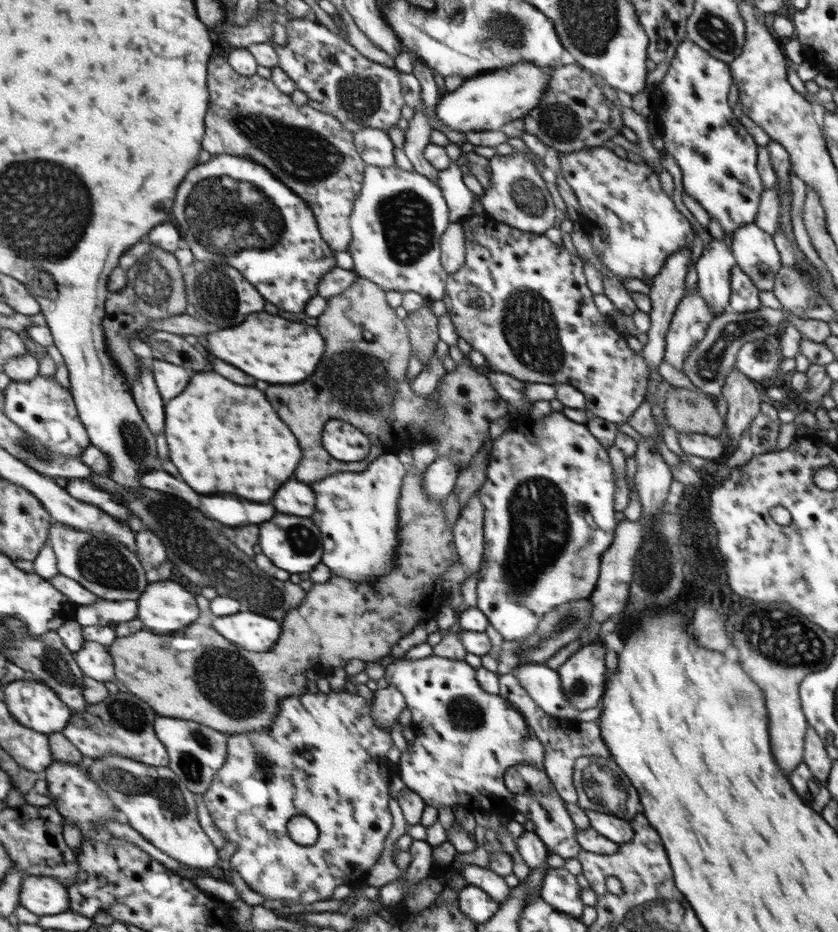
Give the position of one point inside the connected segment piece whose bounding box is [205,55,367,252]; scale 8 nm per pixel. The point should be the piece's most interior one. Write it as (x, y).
(311, 151)

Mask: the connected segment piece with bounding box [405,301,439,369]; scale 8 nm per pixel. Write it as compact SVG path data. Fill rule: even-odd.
M429 301L418 310L407 313L405 324L408 326L408 340L412 342L412 351L422 362L423 369L433 356L433 348L437 338L437 319L431 308Z

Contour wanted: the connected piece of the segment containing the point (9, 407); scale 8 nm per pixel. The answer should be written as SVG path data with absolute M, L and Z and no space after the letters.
M39 373L35 379L28 381L11 381L4 393L5 415L51 452L58 452L63 456L81 456L92 445L88 429L78 413L72 390L63 388L53 377Z

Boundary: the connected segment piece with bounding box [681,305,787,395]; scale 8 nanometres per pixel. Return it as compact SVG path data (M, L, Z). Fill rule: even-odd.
M762 305L752 312L734 313L728 309L724 313L717 314L709 323L704 339L685 356L681 372L689 378L695 388L700 388L701 392L719 395L725 377L734 368L739 347L747 342L765 339L766 336L775 334L779 328L779 322L786 318L786 314L787 312L783 309L773 310L773 308L765 308Z

